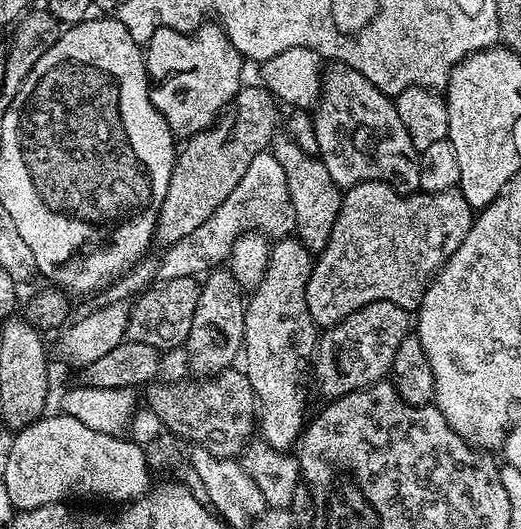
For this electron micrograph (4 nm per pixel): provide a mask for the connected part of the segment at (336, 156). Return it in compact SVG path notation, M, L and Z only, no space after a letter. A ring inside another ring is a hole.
M338 63L329 68L324 70L320 101L312 118L321 162L338 185L345 181L345 137L405 137L407 127L399 119L394 98L377 90L359 71ZM353 121L369 121L369 125L353 125ZM373 121L381 121L381 125L373 125Z

